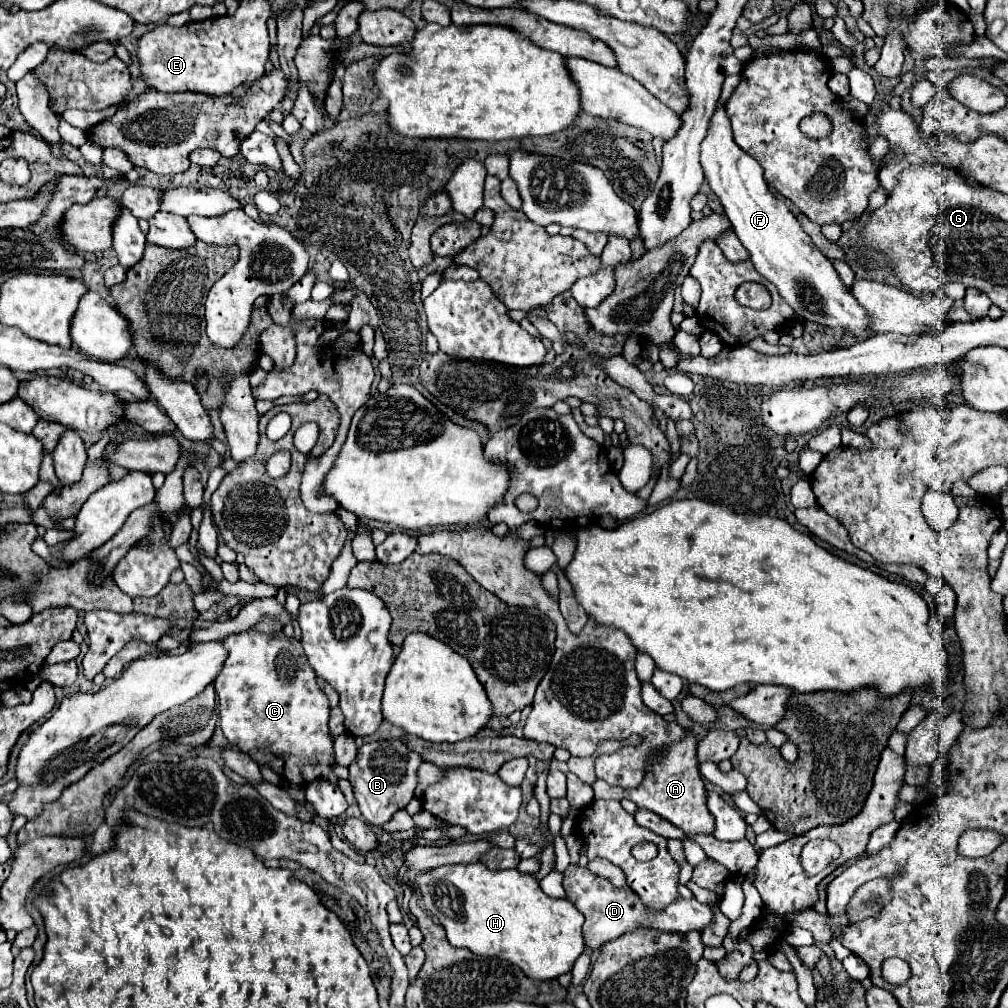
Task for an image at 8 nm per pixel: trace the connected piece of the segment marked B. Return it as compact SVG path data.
M397 739L371 741L359 747L357 759L349 765L349 781L353 785L357 805L367 823L381 827L393 817L395 811L405 809L405 805L413 799L419 765L421 757L417 757L417 753L407 749L407 745Z

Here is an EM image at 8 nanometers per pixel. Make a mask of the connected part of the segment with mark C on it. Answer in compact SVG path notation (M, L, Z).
M249 629L247 633L229 635L227 639L223 639L223 645L229 649L229 657L215 681L215 689L219 697L219 727L225 739L239 747L243 753L251 755L257 765L271 767L289 783L301 787L319 779L337 783L339 777L331 769L331 765L335 763L335 755L333 737L329 735L329 701L319 689L315 671L307 663L305 651L299 641L287 639L283 633L277 633L277 637L269 637L265 633Z

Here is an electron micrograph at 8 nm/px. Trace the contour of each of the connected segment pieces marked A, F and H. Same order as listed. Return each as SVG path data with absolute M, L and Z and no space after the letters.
M687 729L685 737L681 741L669 743L651 755L649 765L647 765L649 769L639 787L621 789L621 787L613 787L613 785L597 779L593 785L595 799L617 799L617 801L631 799L637 807L645 807L645 809L657 813L659 817L667 819L669 823L679 827L689 837L691 835L711 835L715 829L715 821L707 809L707 789L699 777L699 769L697 769L699 763L695 757L695 749L697 749L695 733L691 729Z
M717 103L717 113L701 143L701 165L711 191L719 197L725 215L731 221L735 235L749 251L755 269L777 287L799 319L827 327L843 327L851 333L869 331L869 315L861 311L857 299L843 287L833 263L815 249L787 203L769 191L761 165L733 141L729 119L725 117L725 107L721 103Z
M483 863L467 865L443 865L417 877L417 889L423 895L425 911L435 917L447 931L447 939L453 947L465 947L481 957L499 957L513 961L529 979L547 981L557 979L573 969L577 957L585 951L581 927L583 917L569 899L553 899L543 893L535 875L519 873L517 869L489 871Z

